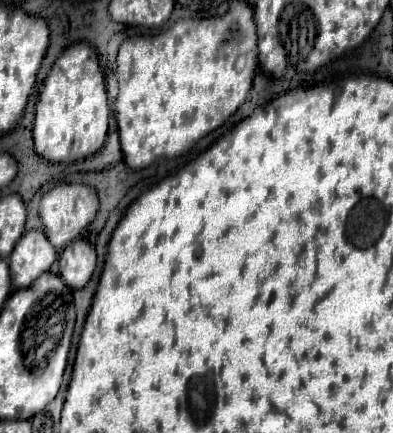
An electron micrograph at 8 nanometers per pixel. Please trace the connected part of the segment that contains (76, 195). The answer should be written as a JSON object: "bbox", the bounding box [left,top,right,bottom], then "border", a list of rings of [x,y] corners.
{"bbox":[40,182,98,252],"border":[[[60,182],[54,188],[50,188],[42,200],[40,200],[40,218],[46,230],[46,236],[54,244],[54,248],[60,252],[68,242],[76,240],[80,232],[94,220],[98,212],[98,194],[92,186],[76,184],[76,182]]]}

